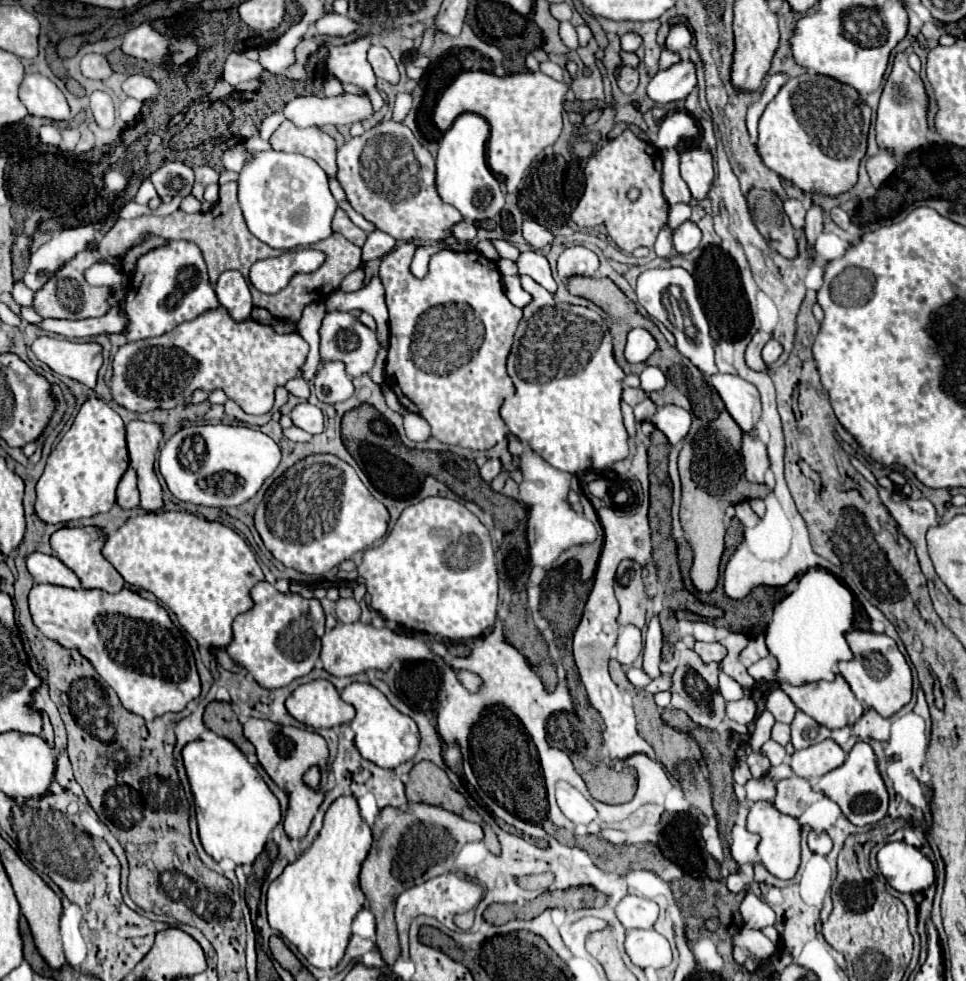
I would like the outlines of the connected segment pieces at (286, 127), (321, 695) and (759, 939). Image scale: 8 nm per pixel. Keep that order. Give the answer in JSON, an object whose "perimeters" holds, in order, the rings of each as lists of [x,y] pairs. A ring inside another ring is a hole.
{"perimeters":[[[[283,122],[281,128],[275,130],[271,136],[273,150],[283,152],[299,152],[307,158],[313,158],[329,176],[335,176],[337,164],[335,164],[335,140],[317,130],[297,130],[293,124]]],[[[327,680],[301,684],[285,702],[289,714],[311,728],[333,728],[353,720],[355,708],[343,702],[335,686]]],[[[743,928],[739,934],[735,934],[733,942],[735,942],[735,946],[747,950],[749,956],[753,956],[759,962],[765,962],[776,952],[776,944],[771,942],[761,930]]]]}

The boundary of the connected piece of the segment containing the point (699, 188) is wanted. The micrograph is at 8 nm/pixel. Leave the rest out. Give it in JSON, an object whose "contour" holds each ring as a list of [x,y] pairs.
{"contour":[[[693,142],[691,146],[679,150],[681,178],[687,182],[695,198],[705,198],[711,188],[711,180],[713,180],[711,162],[713,162],[711,152],[701,142]]]}

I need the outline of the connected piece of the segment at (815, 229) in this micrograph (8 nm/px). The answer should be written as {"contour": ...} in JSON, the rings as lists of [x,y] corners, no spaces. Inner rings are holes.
{"contour":[[[811,206],[807,210],[807,218],[805,218],[805,226],[803,226],[809,248],[813,248],[815,238],[821,234],[821,230],[823,230],[823,210],[819,206]]]}

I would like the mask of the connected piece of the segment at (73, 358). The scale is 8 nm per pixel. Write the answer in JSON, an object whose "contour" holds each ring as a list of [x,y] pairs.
{"contour":[[[41,336],[37,338],[33,344],[31,344],[35,356],[45,362],[51,370],[55,370],[57,374],[63,374],[63,376],[69,376],[69,378],[75,378],[87,386],[95,386],[95,380],[97,380],[97,370],[101,368],[101,344],[95,344],[95,342],[71,342],[71,340],[65,340],[65,338],[49,338],[49,336]]]}

